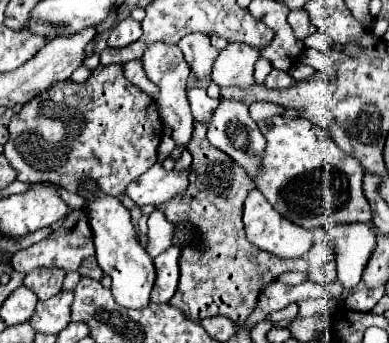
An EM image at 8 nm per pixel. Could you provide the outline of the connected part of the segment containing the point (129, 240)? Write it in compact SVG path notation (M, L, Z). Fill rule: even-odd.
M86 180L82 184L82 196L88 198L88 222L94 232L94 246L96 246L96 260L104 274L110 274L112 278L112 296L118 304L124 308L142 310L150 304L150 292L156 278L154 262L148 254L148 250L142 246L142 242L136 236L136 228L130 220L130 210L122 206L122 202L114 196L106 196L96 192L96 184L92 180Z

